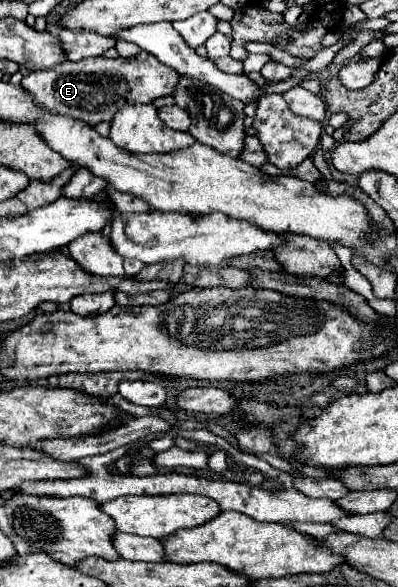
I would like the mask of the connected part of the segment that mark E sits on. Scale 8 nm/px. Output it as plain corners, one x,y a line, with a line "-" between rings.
141,51
133,59
107,59
101,55
77,63
63,61
55,65
55,69
31,71
23,77
21,85
35,97
39,105
55,113
85,121
93,127
101,121
111,121
123,105
151,103
157,97
171,95
177,81
179,73
175,73
175,69
163,65
159,59
151,57
151,53

